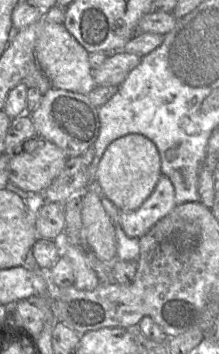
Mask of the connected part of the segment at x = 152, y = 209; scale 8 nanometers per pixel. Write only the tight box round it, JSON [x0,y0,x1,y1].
[120,174,175,239]

